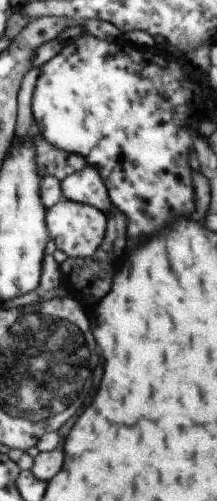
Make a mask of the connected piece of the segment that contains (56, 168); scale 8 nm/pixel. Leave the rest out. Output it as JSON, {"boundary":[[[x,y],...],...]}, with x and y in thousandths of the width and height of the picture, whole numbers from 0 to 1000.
{"boundary":[[[161,261],[161,285],[175,297],[175,331],[194,353],[258,349],[290,361],[304,353],[382,343],[406,333],[406,321],[382,311],[235,289],[171,261]]]}

